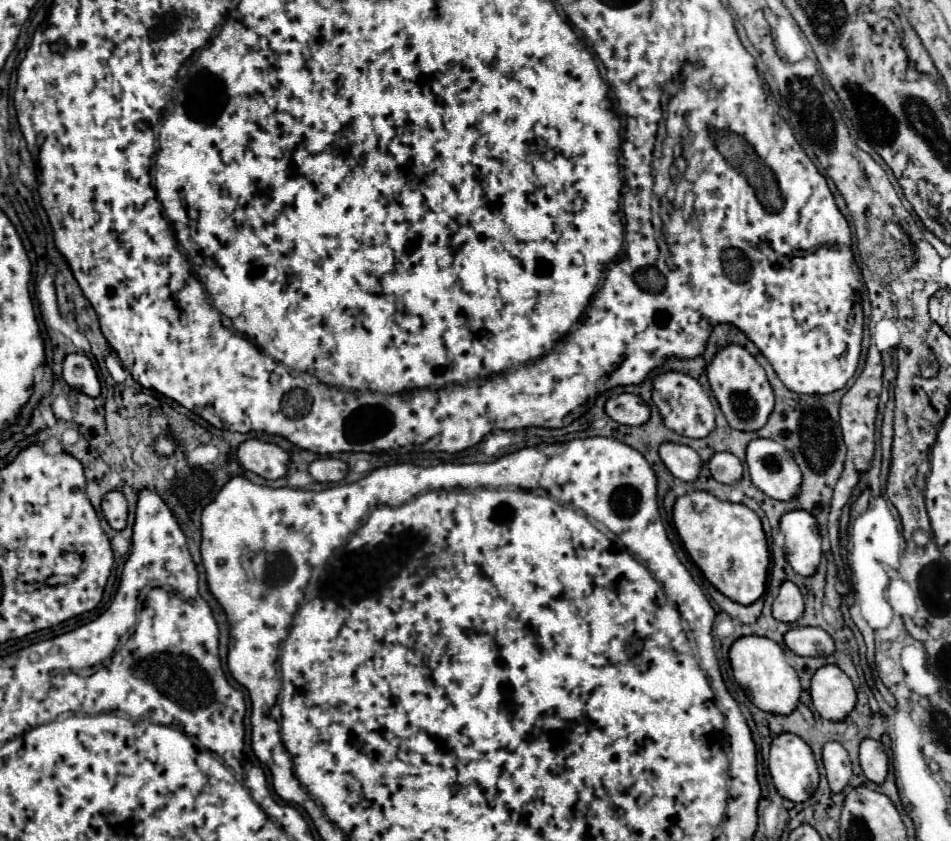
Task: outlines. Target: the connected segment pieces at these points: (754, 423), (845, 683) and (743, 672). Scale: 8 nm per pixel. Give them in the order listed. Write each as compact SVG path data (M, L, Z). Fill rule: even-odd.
M728 344L714 354L706 372L710 388L720 404L720 410L724 412L732 428L748 432L748 430L758 430L766 424L774 408L774 392L768 384L764 368L756 362L756 358L750 352L746 352L738 344Z
M826 664L814 672L810 696L820 716L828 720L844 720L856 704L852 680L836 664Z
M742 636L730 646L728 656L734 680L744 688L752 704L764 712L776 714L788 714L792 708L796 708L800 698L800 680L796 676L796 670L786 664L786 656L774 640L764 636Z

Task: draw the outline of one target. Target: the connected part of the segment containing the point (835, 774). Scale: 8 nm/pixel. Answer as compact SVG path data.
M826 742L822 748L822 762L832 792L844 790L852 776L852 764L844 746L840 742Z

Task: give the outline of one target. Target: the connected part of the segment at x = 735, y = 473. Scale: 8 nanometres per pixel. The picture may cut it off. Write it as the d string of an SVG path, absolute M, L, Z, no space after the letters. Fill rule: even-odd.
M716 452L708 460L708 470L714 476L714 480L724 484L734 484L742 476L742 462L730 452Z

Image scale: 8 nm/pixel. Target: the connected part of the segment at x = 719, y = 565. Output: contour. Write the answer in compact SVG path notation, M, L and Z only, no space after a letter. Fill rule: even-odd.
M694 490L676 498L672 518L690 558L714 588L744 606L762 596L770 554L760 518L748 506L722 502L706 490Z

